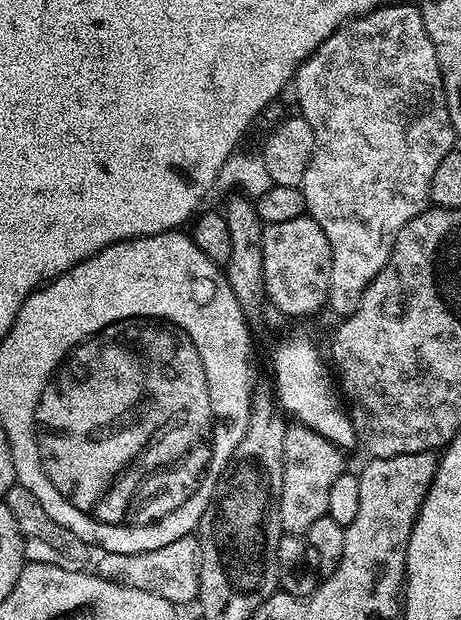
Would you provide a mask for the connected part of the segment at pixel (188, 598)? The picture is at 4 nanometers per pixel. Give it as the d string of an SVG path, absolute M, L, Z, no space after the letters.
M189 534L177 541L169 541L169 545L161 545L161 549L141 553L108 551L98 556L97 573L105 581L125 585L129 589L141 589L141 593L153 593L153 597L165 597L165 601L173 604L193 602L199 597L201 545L194 534Z

